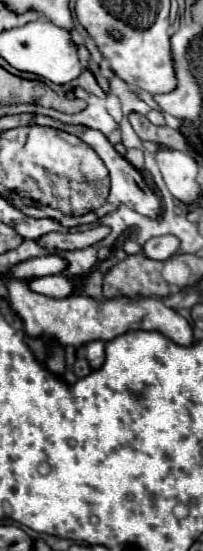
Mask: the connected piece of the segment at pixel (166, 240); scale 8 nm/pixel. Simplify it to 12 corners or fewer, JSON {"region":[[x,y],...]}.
{"region":[[176,236],[152,238],[142,246],[150,260],[164,262],[180,248]]}

